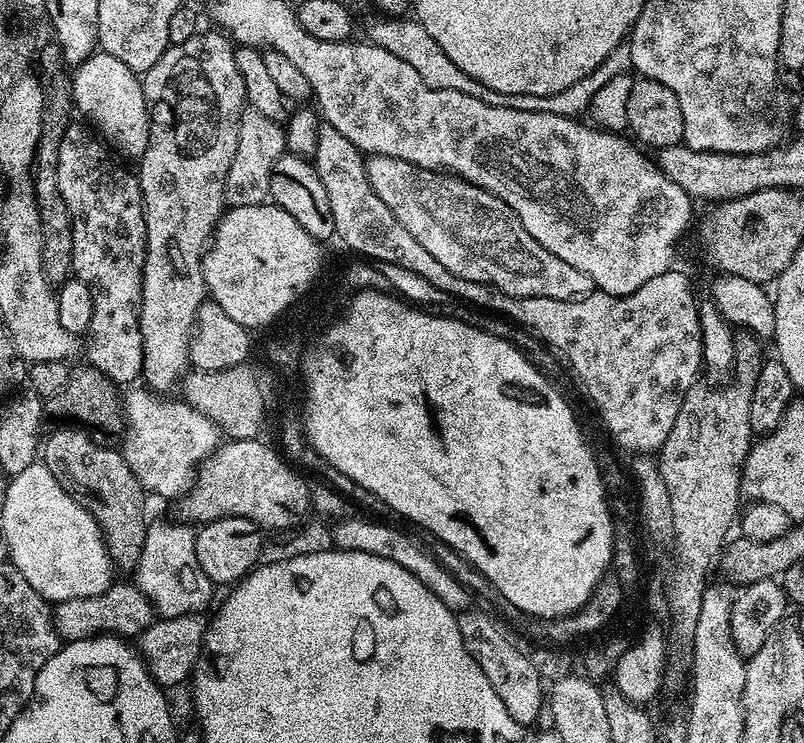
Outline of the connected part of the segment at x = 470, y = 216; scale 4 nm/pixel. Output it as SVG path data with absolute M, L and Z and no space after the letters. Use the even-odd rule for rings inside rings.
M368 156L366 167L374 194L390 206L394 218L398 218L406 231L418 238L450 274L526 298L574 300L594 291L590 274L582 274L582 270L574 270L574 266L550 254L550 250L522 226L518 214L490 190L435 168L416 166L402 158Z

